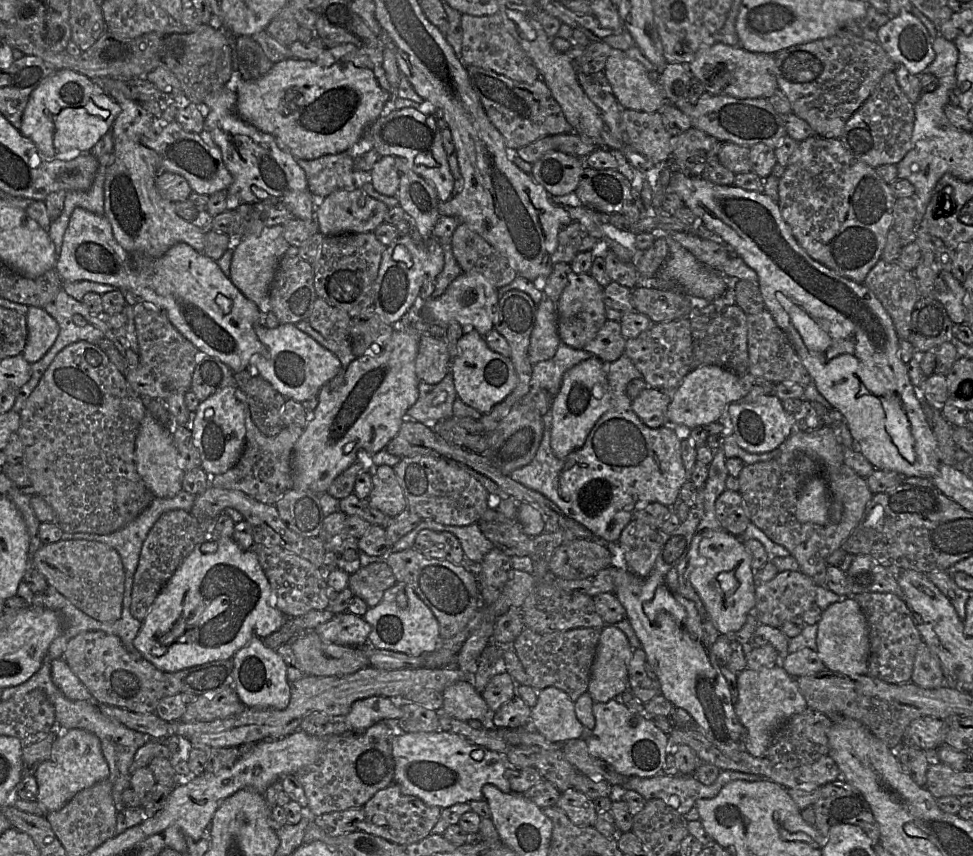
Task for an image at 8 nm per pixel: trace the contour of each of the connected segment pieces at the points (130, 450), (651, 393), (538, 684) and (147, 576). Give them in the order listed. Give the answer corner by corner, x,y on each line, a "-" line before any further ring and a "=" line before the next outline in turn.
86,341
65,347
55,357
20,412
18,430
24,448
22,465
36,490
52,508
63,532
106,535
143,513
155,498
136,468
136,438
148,412
145,398
128,384
105,351
=
647,386
632,400
632,409
645,425
660,428
669,425
667,412
670,403
669,392
=
525,627
511,646
530,678
529,686
536,691
555,687
564,691
575,702
582,694
588,692
600,633
601,629
598,628
575,628
537,633
=
184,510
164,513
149,531
134,574
130,610
144,621
157,596
188,555
208,538
206,526

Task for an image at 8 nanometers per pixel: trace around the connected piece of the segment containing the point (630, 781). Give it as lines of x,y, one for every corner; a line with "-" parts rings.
722,770
711,785
704,785
699,782
694,775
668,775
660,773
656,776
643,778
643,777
628,777
626,782
620,787
620,789
630,789
641,794
644,799
647,801
649,799
661,799
667,805
677,810
680,814
685,815
694,805
697,799
700,798
713,798
724,785
731,781
735,780
744,780
744,781
758,781
763,779
760,775
743,773
733,770

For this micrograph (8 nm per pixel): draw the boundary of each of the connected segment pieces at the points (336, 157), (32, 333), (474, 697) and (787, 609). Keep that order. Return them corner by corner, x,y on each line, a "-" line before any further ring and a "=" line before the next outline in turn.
345,152
296,161
305,171
308,187
315,199
322,199
337,189
361,189
368,173
356,170
354,158
=
29,307
28,337
23,356
30,364
41,360
54,345
59,335
57,321
44,308
=
465,679
448,686
443,692
442,714
461,721
481,720
488,705
480,693
=
782,571
764,583
756,586
756,602
754,615
760,624
780,628
786,621
802,616
815,602
815,582
801,571

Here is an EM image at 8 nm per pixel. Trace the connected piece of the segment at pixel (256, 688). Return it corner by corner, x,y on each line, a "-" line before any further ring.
255,636
233,656
233,688
246,707
284,710
291,699
291,684
287,678
287,664
282,656
268,647
264,639

